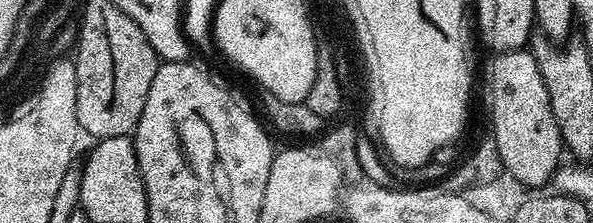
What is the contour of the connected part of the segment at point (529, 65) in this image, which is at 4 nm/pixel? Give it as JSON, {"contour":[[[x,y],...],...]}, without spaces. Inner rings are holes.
{"contour":[[[531,50],[502,51],[495,56],[492,72],[488,75],[488,83],[492,86],[492,131],[491,134],[498,145],[498,153],[502,153],[502,161],[507,174],[512,175],[524,189],[540,189],[544,182],[551,180],[561,166],[560,154],[566,148],[560,140],[558,121],[554,121],[554,109],[550,109],[550,93],[546,93],[546,81],[542,81],[542,69],[538,69],[538,61]]]}

